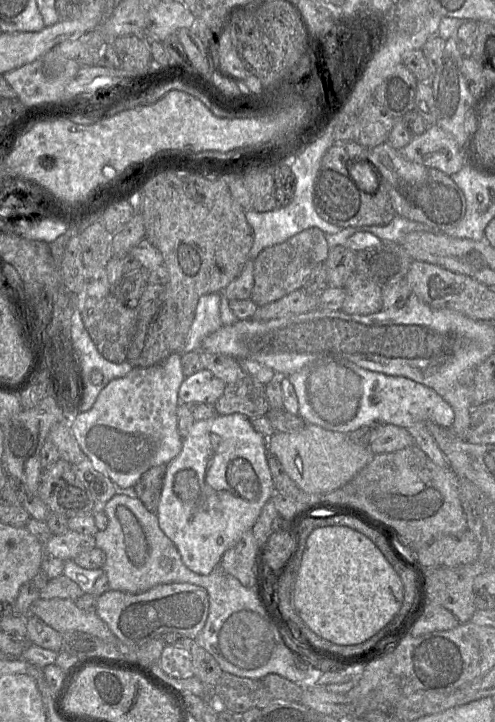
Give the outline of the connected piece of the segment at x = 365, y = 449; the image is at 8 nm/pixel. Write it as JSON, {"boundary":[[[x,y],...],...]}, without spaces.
{"boundary":[[[306,424],[298,432],[274,433],[267,438],[267,452],[279,460],[286,474],[307,495],[324,495],[341,488],[350,482],[374,457],[369,446],[355,444],[349,439],[348,434],[325,430],[314,424]]]}

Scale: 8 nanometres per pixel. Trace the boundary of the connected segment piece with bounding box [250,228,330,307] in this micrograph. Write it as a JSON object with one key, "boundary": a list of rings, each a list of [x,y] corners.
{"boundary":[[[308,228],[285,242],[265,248],[253,260],[254,286],[250,299],[260,307],[301,289],[311,272],[325,262],[329,251],[325,233],[319,228]]]}

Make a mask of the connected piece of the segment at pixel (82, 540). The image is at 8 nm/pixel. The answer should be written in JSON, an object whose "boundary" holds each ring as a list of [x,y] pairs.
{"boundary":[[[68,530],[63,535],[52,535],[44,545],[45,553],[56,558],[73,560],[95,547],[95,538]]]}

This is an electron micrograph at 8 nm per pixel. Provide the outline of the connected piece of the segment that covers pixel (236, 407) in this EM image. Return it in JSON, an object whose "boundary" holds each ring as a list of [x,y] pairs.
{"boundary":[[[250,376],[227,384],[223,395],[214,404],[215,413],[240,413],[249,419],[265,416],[269,411],[265,385]]]}

